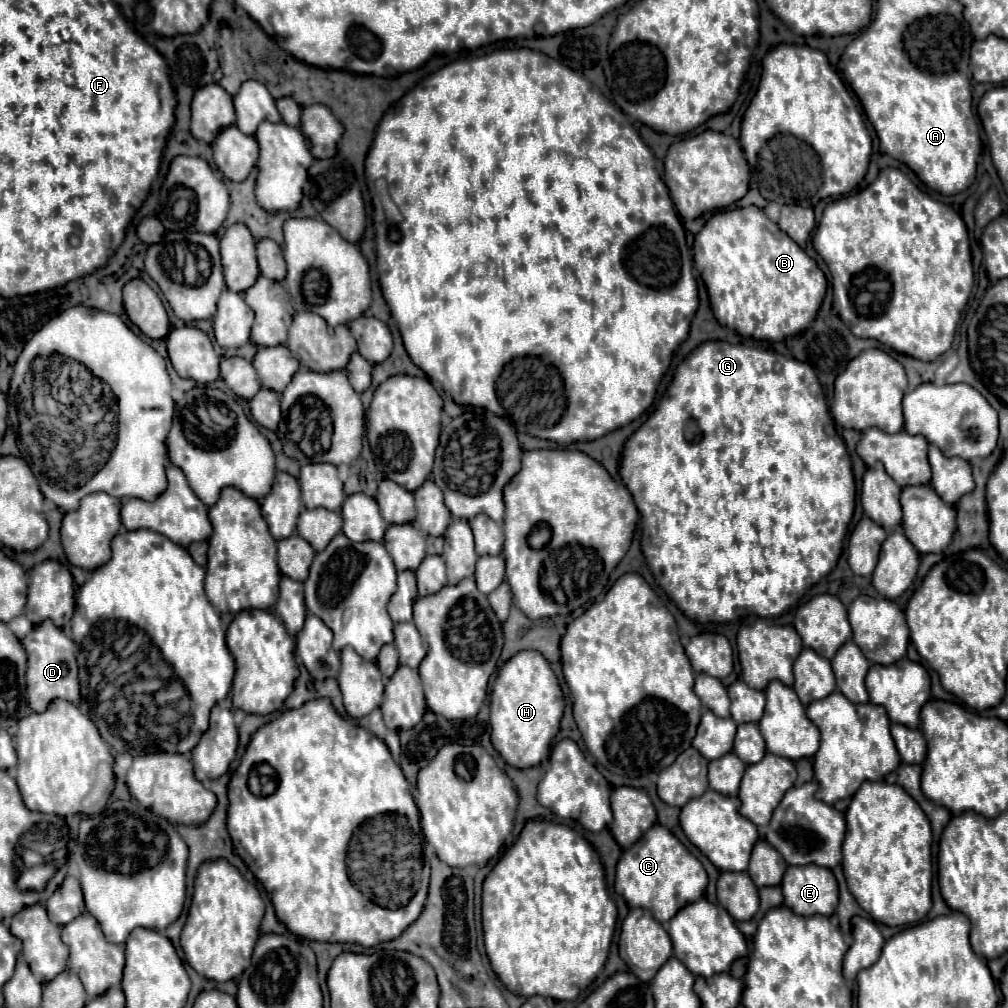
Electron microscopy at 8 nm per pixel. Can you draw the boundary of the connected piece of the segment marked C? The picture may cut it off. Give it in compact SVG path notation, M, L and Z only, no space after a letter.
M653 824L643 838L627 848L617 862L615 892L627 900L629 906L643 906L667 922L679 908L703 896L707 886L707 872L701 862L661 824Z

